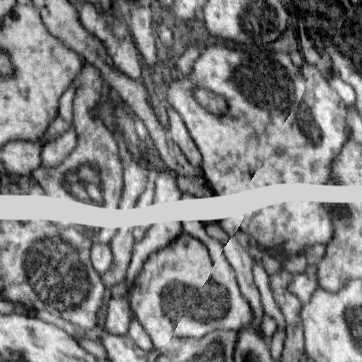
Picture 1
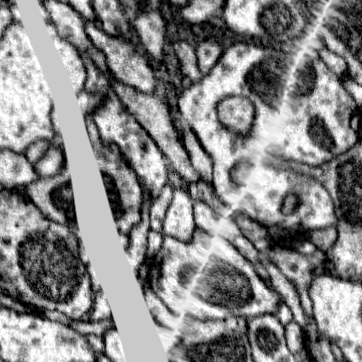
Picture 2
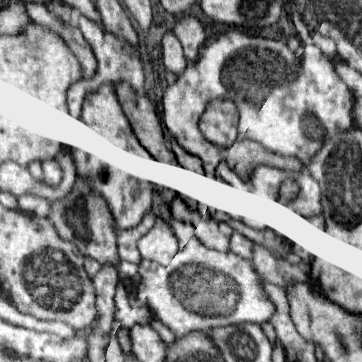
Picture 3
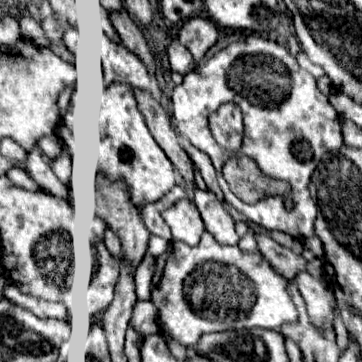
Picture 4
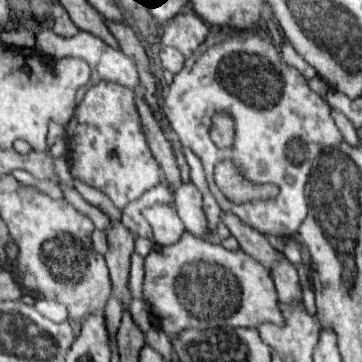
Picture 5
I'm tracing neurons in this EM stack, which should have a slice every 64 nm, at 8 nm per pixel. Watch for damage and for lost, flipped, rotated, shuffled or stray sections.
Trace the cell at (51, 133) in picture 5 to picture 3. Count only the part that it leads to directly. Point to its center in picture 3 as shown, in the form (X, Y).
(34, 206)

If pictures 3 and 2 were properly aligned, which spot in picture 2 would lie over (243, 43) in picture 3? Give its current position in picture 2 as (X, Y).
(262, 50)

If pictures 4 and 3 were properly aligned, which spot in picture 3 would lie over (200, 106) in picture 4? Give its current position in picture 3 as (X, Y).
(191, 111)

